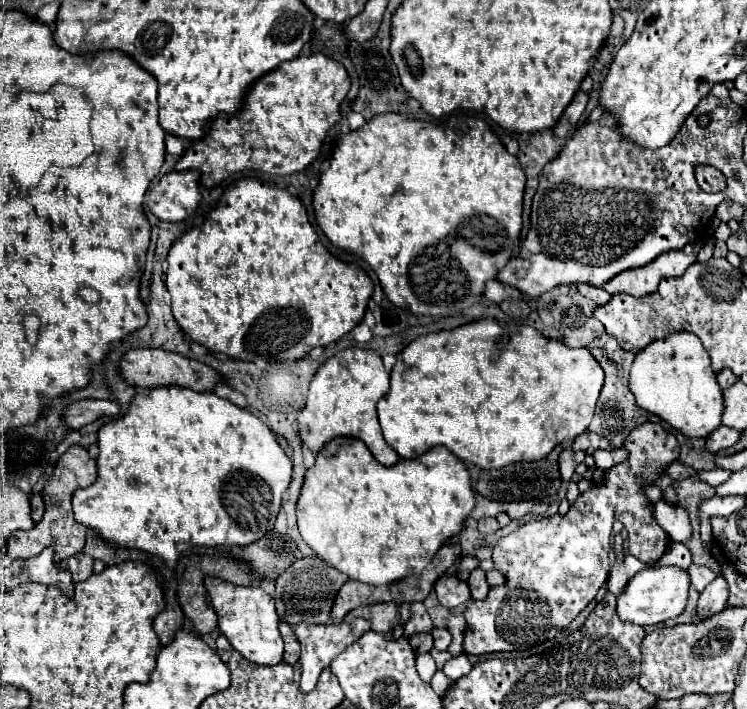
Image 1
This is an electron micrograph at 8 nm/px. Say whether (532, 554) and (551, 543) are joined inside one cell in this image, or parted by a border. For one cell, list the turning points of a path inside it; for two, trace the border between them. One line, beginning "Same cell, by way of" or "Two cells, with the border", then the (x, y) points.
Same cell, by way of (542, 549)

